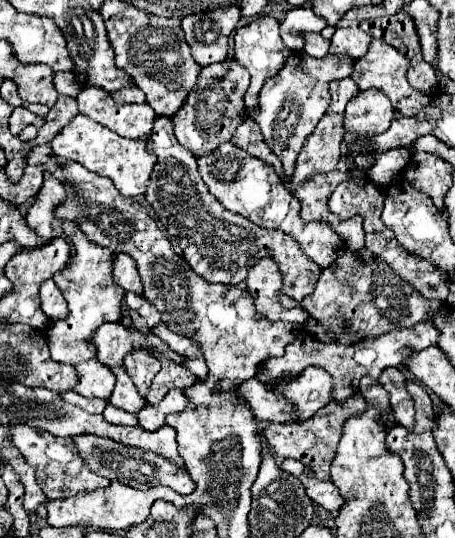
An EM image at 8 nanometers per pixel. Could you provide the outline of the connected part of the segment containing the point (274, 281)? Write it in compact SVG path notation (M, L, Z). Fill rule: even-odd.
M264 257L260 259L248 273L246 287L256 299L256 309L270 321L290 321L290 323L304 323L308 319L308 311L302 307L284 309L278 300L282 292L283 279L274 263L274 259Z

